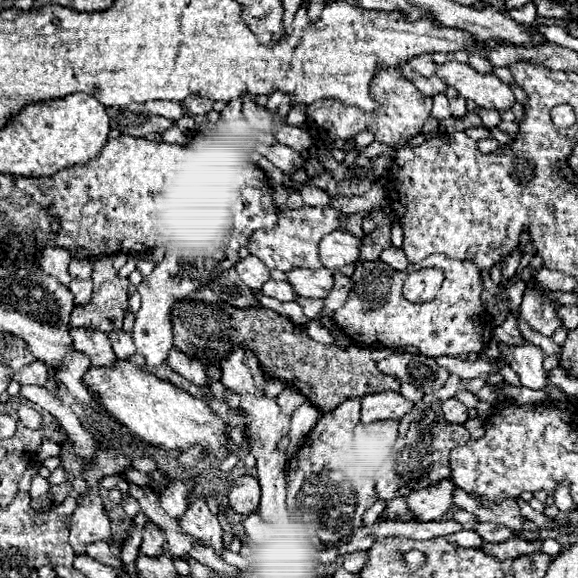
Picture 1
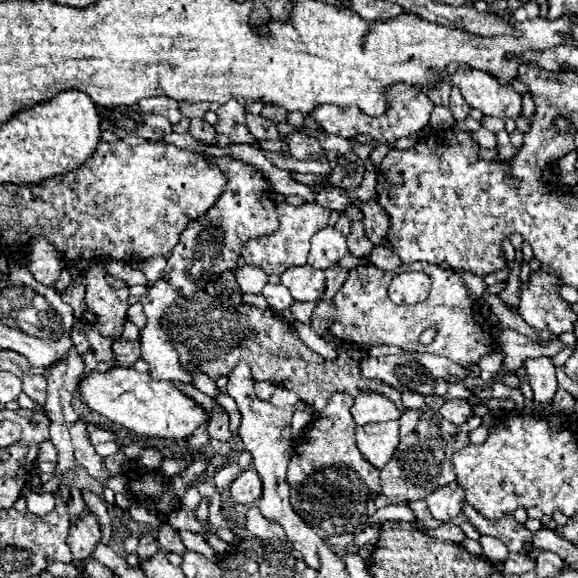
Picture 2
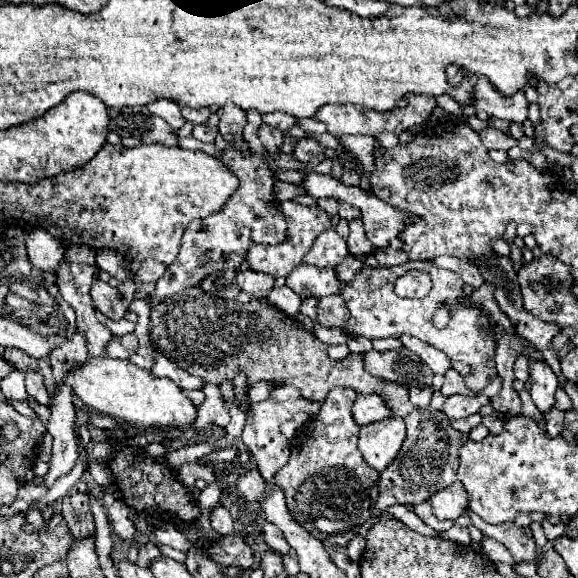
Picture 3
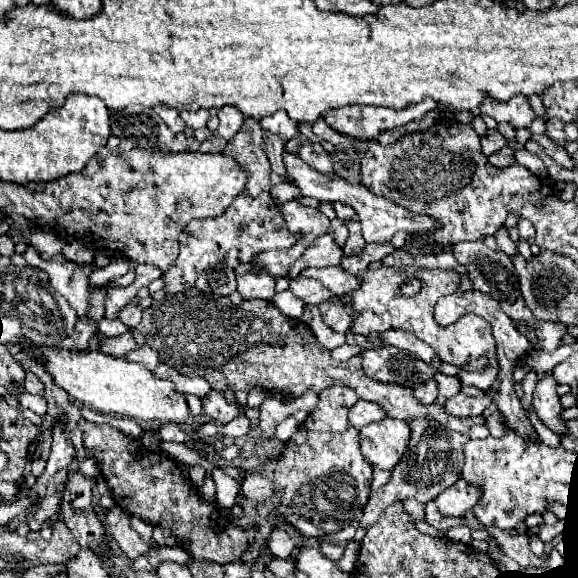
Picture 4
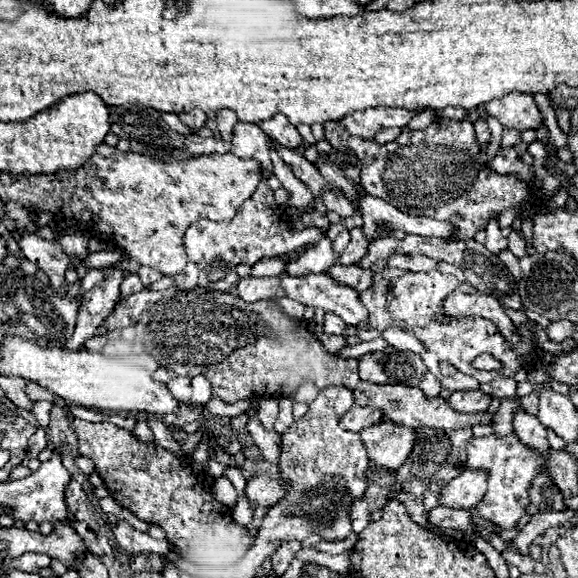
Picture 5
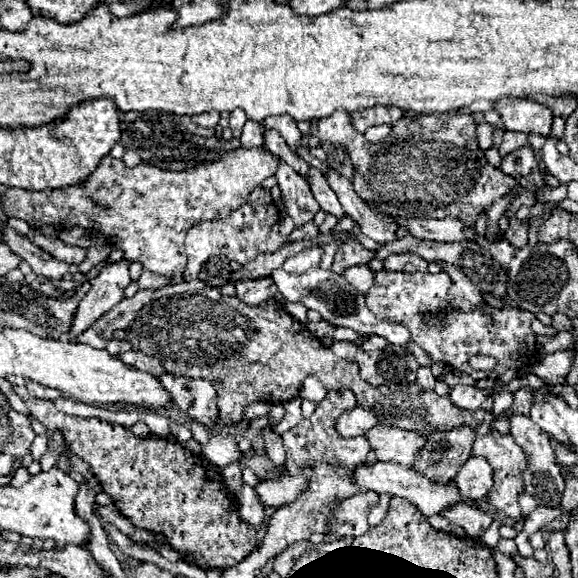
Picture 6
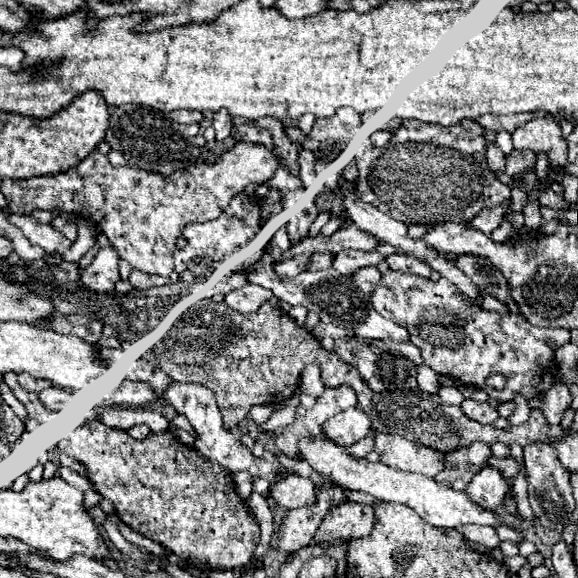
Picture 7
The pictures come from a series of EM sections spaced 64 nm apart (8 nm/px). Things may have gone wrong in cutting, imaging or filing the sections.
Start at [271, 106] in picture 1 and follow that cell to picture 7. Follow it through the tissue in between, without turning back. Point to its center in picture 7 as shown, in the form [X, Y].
[288, 149]

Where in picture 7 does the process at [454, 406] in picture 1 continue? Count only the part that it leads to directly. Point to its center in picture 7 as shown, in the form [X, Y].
[478, 411]

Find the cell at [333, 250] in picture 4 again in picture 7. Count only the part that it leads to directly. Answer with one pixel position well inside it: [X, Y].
[289, 270]

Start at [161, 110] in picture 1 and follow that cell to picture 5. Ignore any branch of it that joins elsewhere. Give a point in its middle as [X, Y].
[172, 120]

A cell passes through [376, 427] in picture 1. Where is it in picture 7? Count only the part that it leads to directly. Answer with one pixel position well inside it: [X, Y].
[396, 452]

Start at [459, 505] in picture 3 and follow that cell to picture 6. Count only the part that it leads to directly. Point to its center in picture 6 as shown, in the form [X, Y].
[476, 478]

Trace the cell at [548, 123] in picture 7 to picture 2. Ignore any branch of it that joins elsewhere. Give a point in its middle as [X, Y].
[480, 92]

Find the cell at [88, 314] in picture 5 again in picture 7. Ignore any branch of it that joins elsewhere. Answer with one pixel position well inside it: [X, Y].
[104, 273]

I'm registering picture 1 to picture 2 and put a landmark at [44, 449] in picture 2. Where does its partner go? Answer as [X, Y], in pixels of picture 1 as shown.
[40, 444]

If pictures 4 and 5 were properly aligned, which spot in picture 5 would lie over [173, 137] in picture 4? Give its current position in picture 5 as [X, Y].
[173, 136]

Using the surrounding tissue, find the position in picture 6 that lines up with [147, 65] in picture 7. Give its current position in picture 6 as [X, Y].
[163, 70]

